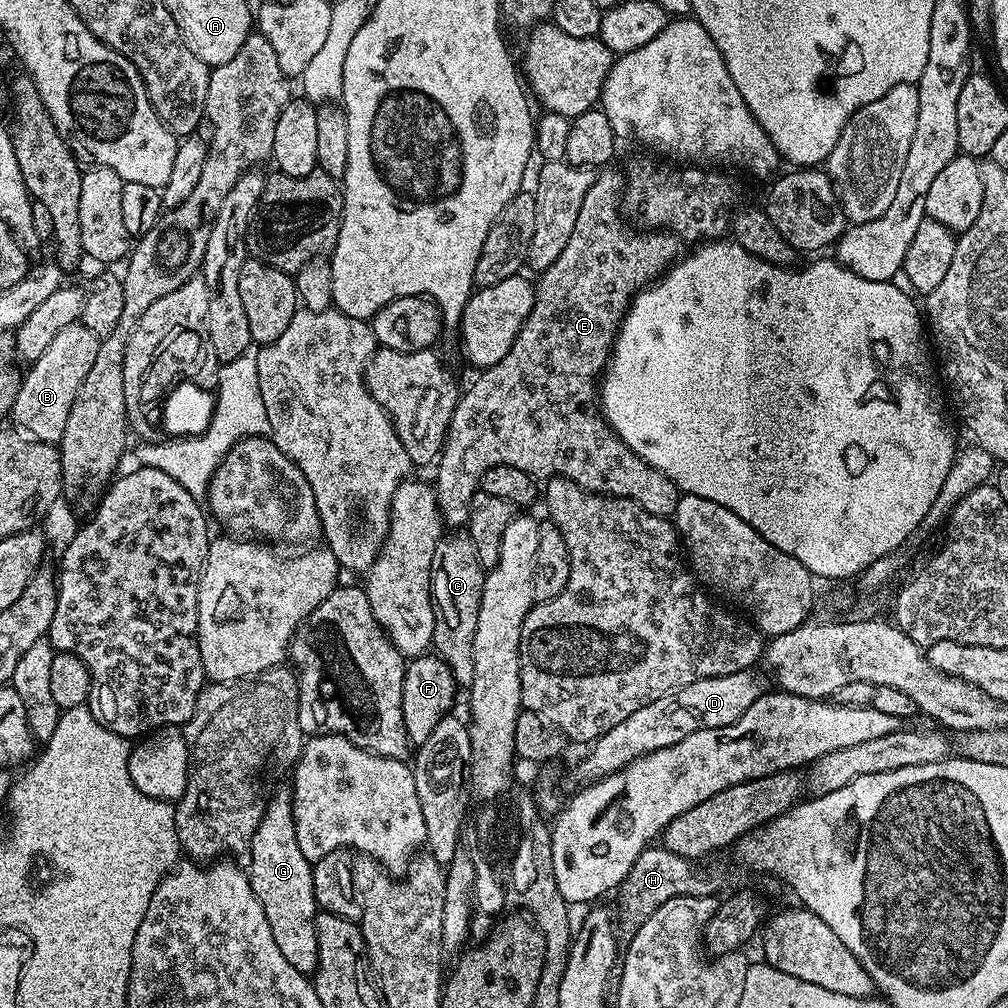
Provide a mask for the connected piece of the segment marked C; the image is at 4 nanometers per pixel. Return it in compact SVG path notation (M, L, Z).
M456 530L453 536L444 534L434 552L432 566L432 604L436 625L431 647L435 655L450 666L457 685L474 682L474 630L478 630L478 606L482 602L486 570L478 562L474 542L467 531Z

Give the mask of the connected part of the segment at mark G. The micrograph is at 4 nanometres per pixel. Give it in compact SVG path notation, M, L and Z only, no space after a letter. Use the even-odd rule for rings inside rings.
M287 795L276 796L267 801L264 817L252 839L252 858L247 861L246 871L252 884L254 894L266 914L266 922L270 922L270 934L274 934L274 942L278 950L282 950L282 958L294 966L294 970L305 974L315 973L318 966L318 934L316 933L316 899L314 898L314 878L312 877L313 861L302 854L298 847L298 838L294 834L294 814L292 801Z

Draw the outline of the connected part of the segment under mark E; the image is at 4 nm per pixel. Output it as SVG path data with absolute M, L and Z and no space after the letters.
M601 167L595 173L590 190L586 190L586 198L582 198L582 210L578 210L578 222L574 222L574 230L566 242L566 250L562 250L562 254L558 254L558 258L554 258L554 262L550 262L550 266L539 273L540 281L537 279L534 284L536 290L534 306L530 310L522 330L518 330L518 338L514 338L510 350L506 350L506 358L502 358L502 362L498 362L494 366L483 369L477 375L480 377L468 389L465 387L460 399L456 401L456 409L450 418L448 437L445 438L444 448L434 464L434 469L436 468L434 487L437 506L440 507L441 518L445 525L456 524L452 526L460 526L465 523L468 503L471 502L472 496L479 489L482 474L486 474L486 470L490 470L490 466L502 466L503 464L518 466L518 470L526 470L526 474L530 474L534 478L564 476L570 482L577 484L579 488L586 489L587 492L599 492L601 496L621 496L627 500L638 502L638 506L642 506L642 510L655 516L675 517L676 507L682 495L680 488L670 478L666 478L666 474L654 470L654 466L650 466L642 458L638 458L638 454L634 454L634 450L630 450L630 446L626 446L626 442L622 442L622 438L618 438L616 431L604 421L604 413L601 412L598 403L598 381L608 363L608 357L612 354L612 344L616 341L616 331L620 329L620 324L623 322L625 314L628 313L628 306L631 304L633 296L641 288L647 288L652 281L659 280L672 267L674 261L681 255L682 241L680 237L675 236L670 231L641 230L629 223L622 211L622 193L626 176L621 169L619 172L618 169L612 167Z

